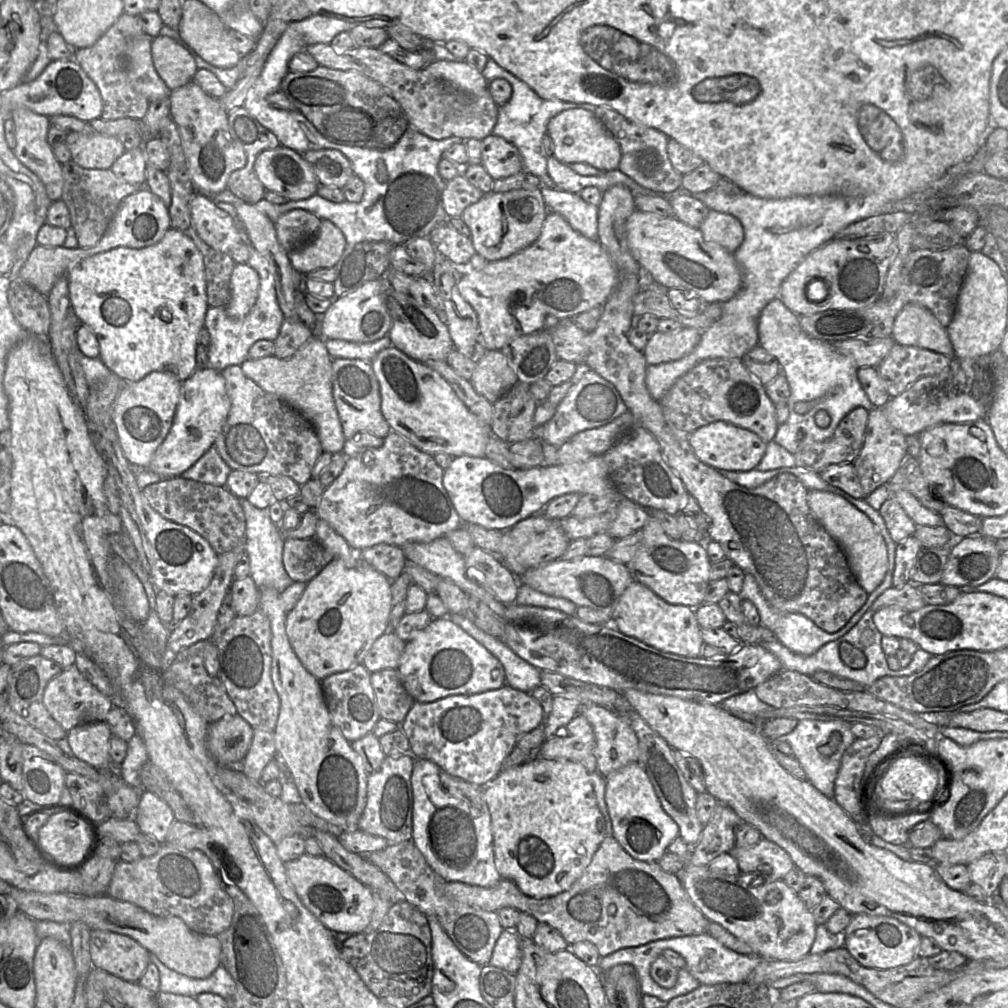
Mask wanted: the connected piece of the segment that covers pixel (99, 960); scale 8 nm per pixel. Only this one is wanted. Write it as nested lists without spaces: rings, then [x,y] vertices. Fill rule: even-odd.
[[[111,931],[90,932],[90,956],[94,968],[128,982],[138,982],[151,962],[150,952],[133,938]]]

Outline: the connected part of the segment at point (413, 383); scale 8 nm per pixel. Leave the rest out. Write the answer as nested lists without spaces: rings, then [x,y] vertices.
[[[396,347],[381,350],[370,363],[379,383],[381,412],[391,431],[397,432],[419,450],[432,456],[442,452],[452,457],[485,457],[486,445],[493,436],[491,425],[480,420],[467,408],[441,374],[425,363],[413,360]]]

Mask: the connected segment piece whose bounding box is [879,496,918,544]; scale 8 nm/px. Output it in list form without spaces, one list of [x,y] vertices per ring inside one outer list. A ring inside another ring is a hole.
[[[891,496],[879,509],[892,540],[899,544],[909,536],[913,536],[918,528],[908,516],[899,502]]]

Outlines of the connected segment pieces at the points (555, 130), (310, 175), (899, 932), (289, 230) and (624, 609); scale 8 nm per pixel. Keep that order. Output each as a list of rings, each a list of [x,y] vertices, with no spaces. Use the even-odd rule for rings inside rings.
[[[584,108],[563,110],[549,120],[547,134],[553,140],[553,155],[563,163],[587,163],[601,171],[619,167],[620,145],[593,111]]]
[[[280,145],[257,156],[254,171],[266,191],[278,193],[289,201],[316,194],[318,180],[302,154]]]
[[[856,914],[841,936],[841,943],[863,967],[886,970],[909,964],[917,957],[922,936],[900,921],[887,916]]]
[[[303,209],[282,214],[274,223],[281,247],[290,253],[311,241],[318,233],[321,219]]]
[[[635,579],[621,595],[611,615],[611,622],[621,633],[660,651],[688,658],[702,657],[705,644],[695,609],[684,605],[669,604]]]

